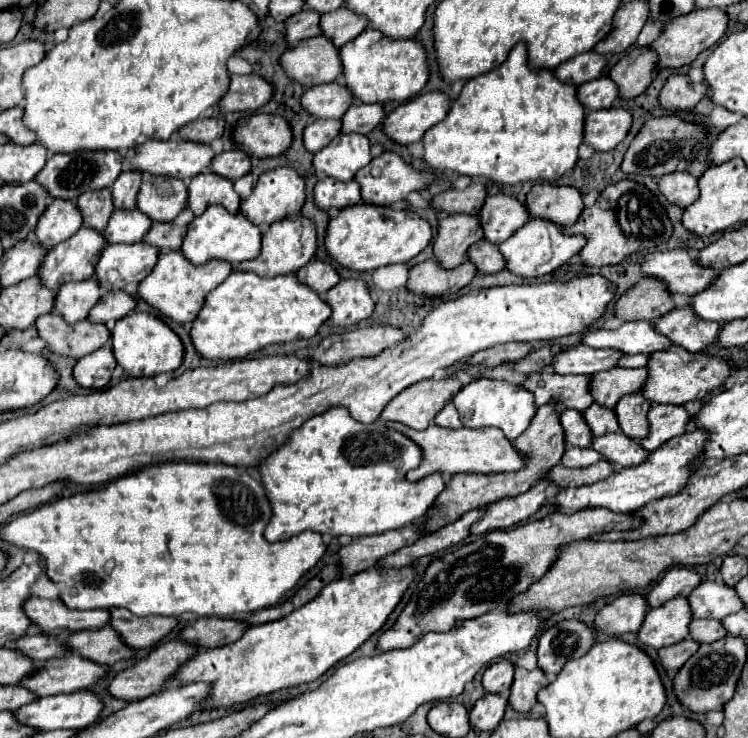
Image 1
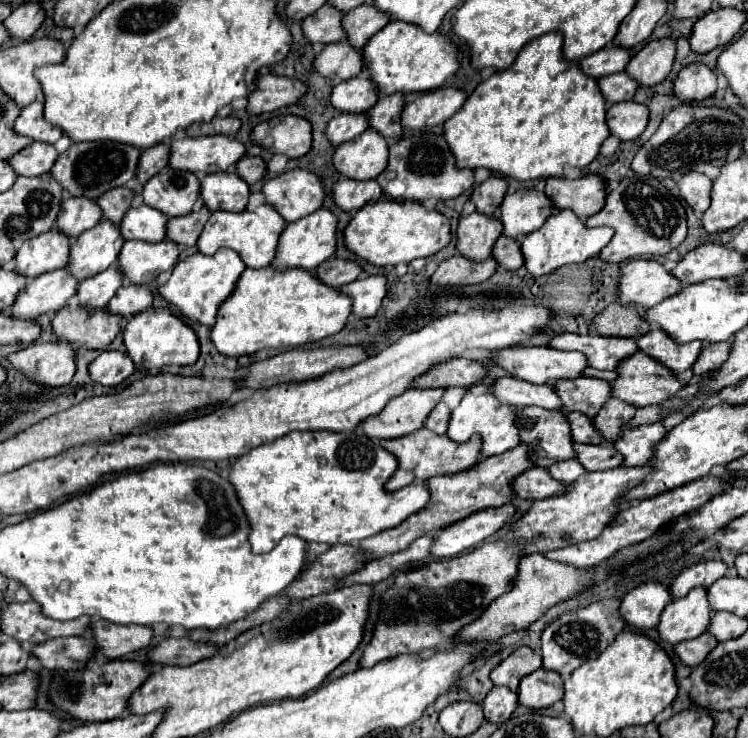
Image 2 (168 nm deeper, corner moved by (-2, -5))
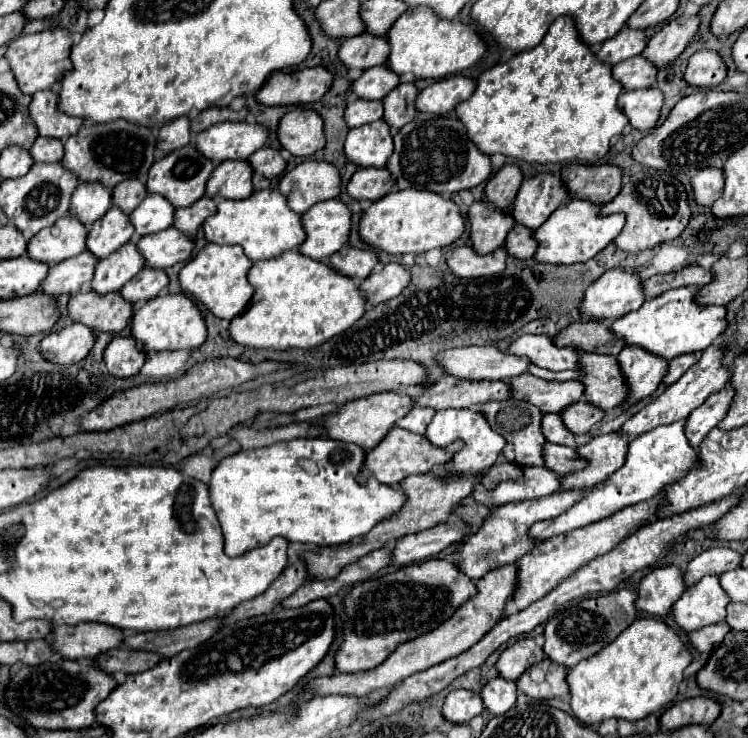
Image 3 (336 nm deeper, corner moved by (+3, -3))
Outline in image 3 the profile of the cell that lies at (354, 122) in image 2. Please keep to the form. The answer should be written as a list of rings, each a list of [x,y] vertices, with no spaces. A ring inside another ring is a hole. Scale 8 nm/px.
[[[353,99],[347,105],[345,121],[349,127],[367,125],[373,121],[379,121],[383,117],[383,101],[367,101],[367,99]]]

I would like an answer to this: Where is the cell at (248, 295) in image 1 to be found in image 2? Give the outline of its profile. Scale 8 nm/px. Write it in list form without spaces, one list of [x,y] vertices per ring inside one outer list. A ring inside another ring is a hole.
[[[266,267],[266,269],[244,269],[234,291],[228,295],[226,303],[220,305],[216,323],[210,331],[210,339],[218,353],[226,357],[240,357],[248,353],[256,353],[260,349],[288,349],[288,347],[300,347],[306,343],[320,341],[328,335],[338,333],[350,315],[350,299],[340,293],[340,289],[326,287],[322,285],[316,277],[314,271],[306,269],[286,269],[278,271],[276,267]]]

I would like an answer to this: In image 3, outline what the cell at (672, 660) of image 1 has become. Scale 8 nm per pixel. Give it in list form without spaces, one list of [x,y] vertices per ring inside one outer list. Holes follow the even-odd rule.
[[[715,623],[709,627],[701,627],[693,633],[689,633],[689,639],[697,651],[713,651],[721,645],[725,635],[731,631],[727,623]]]

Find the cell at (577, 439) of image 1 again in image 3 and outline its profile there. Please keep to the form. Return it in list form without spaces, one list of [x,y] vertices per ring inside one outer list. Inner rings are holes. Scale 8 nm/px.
[[[517,399],[489,401],[481,405],[481,413],[485,415],[491,429],[505,437],[507,445],[505,445],[503,455],[507,461],[513,461],[515,465],[521,465],[521,467],[543,465],[541,449],[545,445],[545,437],[541,433],[541,411],[535,405],[529,405],[527,401],[517,401]]]

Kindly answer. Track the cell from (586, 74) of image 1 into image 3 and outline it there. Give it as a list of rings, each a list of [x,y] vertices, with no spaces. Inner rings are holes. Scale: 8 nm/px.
[[[625,27],[625,29],[621,29],[621,33],[617,33],[617,37],[607,39],[599,47],[597,57],[609,65],[617,65],[619,61],[639,55],[647,47],[647,41],[649,41],[649,37],[647,37],[645,29]]]

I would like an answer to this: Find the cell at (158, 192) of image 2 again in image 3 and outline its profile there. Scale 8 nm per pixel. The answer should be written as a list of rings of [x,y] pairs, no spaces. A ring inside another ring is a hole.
[[[185,145],[181,149],[175,149],[173,153],[161,155],[153,163],[153,167],[149,171],[149,179],[147,179],[147,191],[163,195],[175,207],[189,207],[205,195],[205,183],[211,177],[213,167],[215,167],[215,163],[211,159],[203,157],[193,145]]]

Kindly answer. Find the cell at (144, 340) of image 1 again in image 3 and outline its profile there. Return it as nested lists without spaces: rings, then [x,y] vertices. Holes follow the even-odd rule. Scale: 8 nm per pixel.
[[[163,293],[147,301],[133,315],[133,337],[141,351],[165,351],[165,349],[195,349],[207,339],[207,323],[201,309],[185,293]]]

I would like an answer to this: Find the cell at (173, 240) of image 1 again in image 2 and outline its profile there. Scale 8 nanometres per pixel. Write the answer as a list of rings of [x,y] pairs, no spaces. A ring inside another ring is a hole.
[[[202,207],[200,213],[188,213],[188,215],[170,219],[166,227],[166,239],[174,241],[178,247],[194,247],[208,217],[210,217],[210,211]]]

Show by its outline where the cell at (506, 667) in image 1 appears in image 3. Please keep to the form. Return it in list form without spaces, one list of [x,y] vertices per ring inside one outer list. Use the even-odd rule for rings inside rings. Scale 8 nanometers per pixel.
[[[519,639],[513,645],[509,645],[497,661],[497,669],[505,679],[517,679],[525,669],[529,669],[535,663],[535,653],[537,653],[537,663],[545,659],[545,653],[533,639]]]

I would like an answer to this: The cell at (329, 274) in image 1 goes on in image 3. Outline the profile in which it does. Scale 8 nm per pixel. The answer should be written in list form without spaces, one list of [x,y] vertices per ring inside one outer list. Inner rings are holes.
[[[345,245],[341,251],[331,255],[329,265],[341,273],[347,273],[357,283],[365,281],[373,267],[379,263],[379,257],[373,249],[355,249]]]

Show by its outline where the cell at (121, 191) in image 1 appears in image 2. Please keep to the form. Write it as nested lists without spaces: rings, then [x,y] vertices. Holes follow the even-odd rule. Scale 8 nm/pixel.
[[[160,143],[160,145],[154,145],[146,151],[142,151],[140,161],[138,161],[138,171],[136,171],[136,177],[134,177],[140,187],[166,167],[166,147],[168,145]]]

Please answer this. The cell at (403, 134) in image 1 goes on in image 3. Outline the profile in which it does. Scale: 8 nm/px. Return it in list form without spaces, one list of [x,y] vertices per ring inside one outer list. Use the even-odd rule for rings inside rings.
[[[451,75],[423,89],[415,105],[417,105],[417,111],[447,113],[447,111],[453,111],[461,101],[469,99],[473,91],[475,91],[473,79],[463,75]]]

